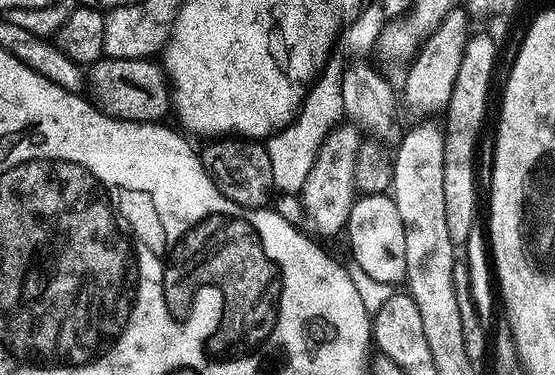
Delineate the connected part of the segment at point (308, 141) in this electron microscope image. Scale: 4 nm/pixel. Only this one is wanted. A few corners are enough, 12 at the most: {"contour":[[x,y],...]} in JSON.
{"contour":[[331,52],[292,121],[266,141],[274,189],[303,190],[345,118],[343,55]]}

